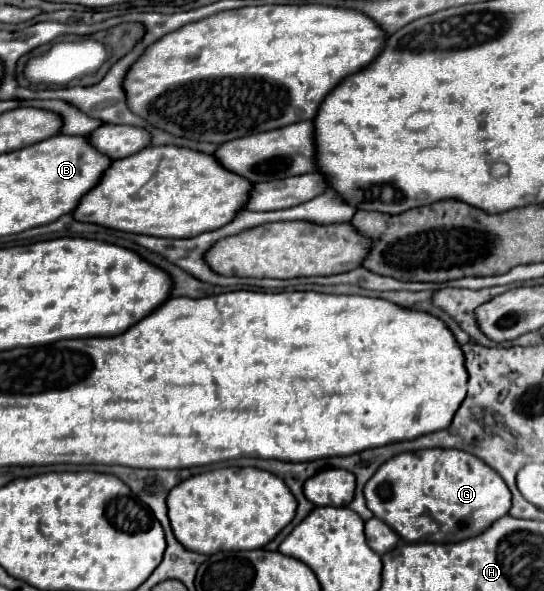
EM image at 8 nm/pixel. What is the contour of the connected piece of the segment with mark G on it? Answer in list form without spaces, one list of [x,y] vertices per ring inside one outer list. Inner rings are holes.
[[[451,448],[405,452],[387,460],[365,484],[365,500],[375,518],[381,518],[405,542],[461,542],[487,530],[511,508],[511,492],[503,478],[473,454]]]

